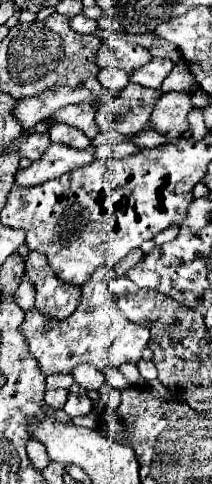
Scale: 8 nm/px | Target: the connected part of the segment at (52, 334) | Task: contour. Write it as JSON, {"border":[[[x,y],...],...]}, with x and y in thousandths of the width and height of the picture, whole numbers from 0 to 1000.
{"border":[[[458,554],[458,562],[382,591],[373,632],[307,661],[222,661],[175,636],[118,640],[118,661],[90,682],[127,702],[137,731],[165,731],[175,756],[212,777],[335,773],[373,752],[429,752],[486,769],[514,756],[571,756],[590,748],[646,752],[665,744],[665,723],[703,711],[703,682],[608,665],[542,636],[542,612],[524,612],[514,599],[533,574],[533,558]]]}

